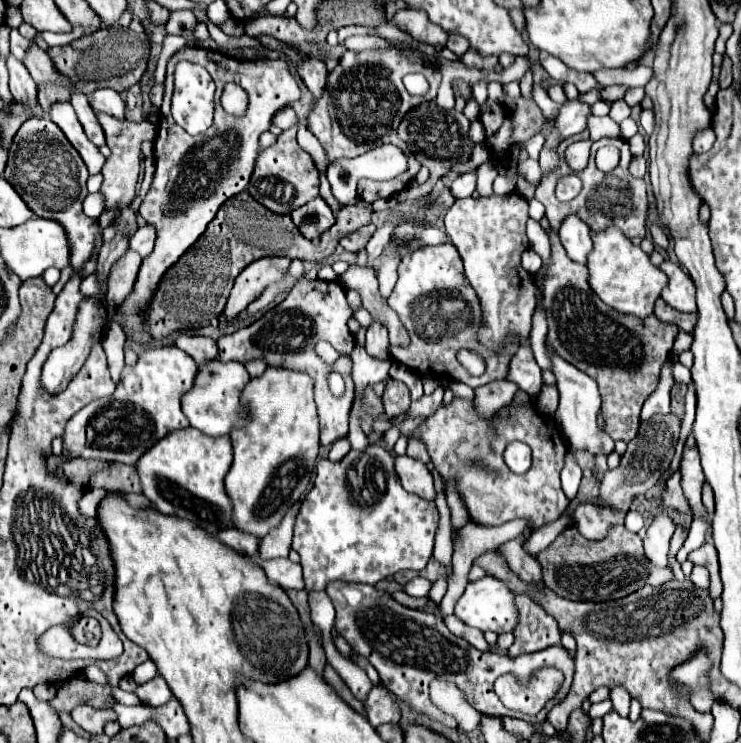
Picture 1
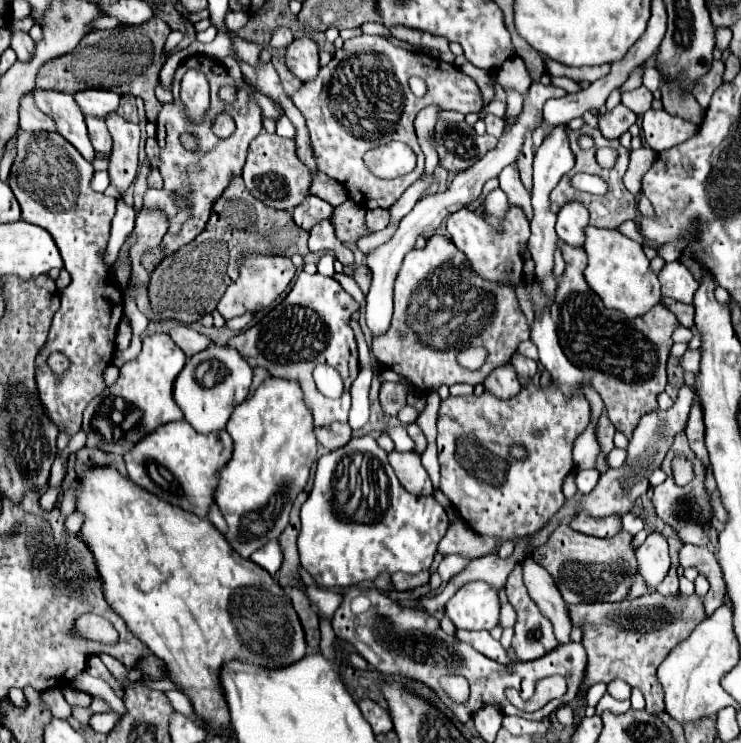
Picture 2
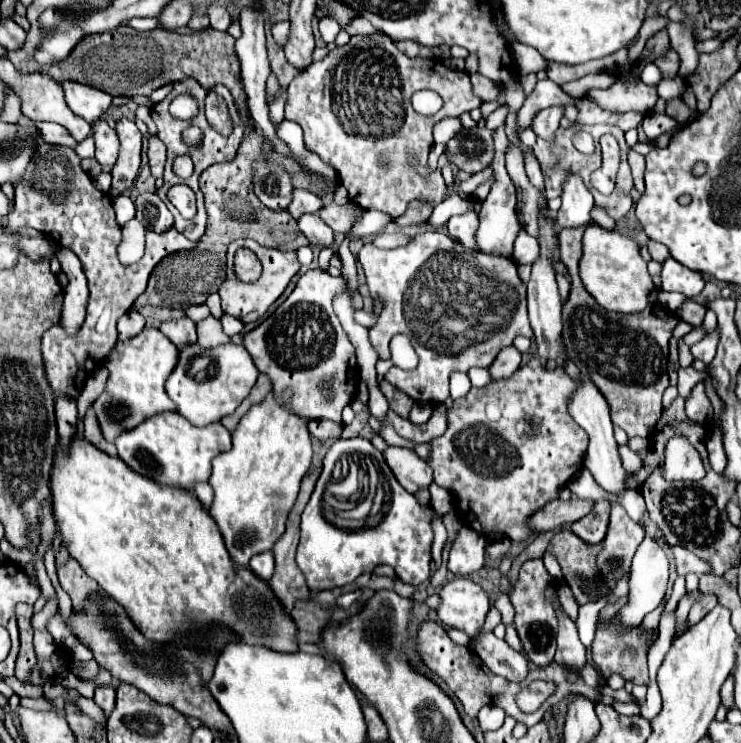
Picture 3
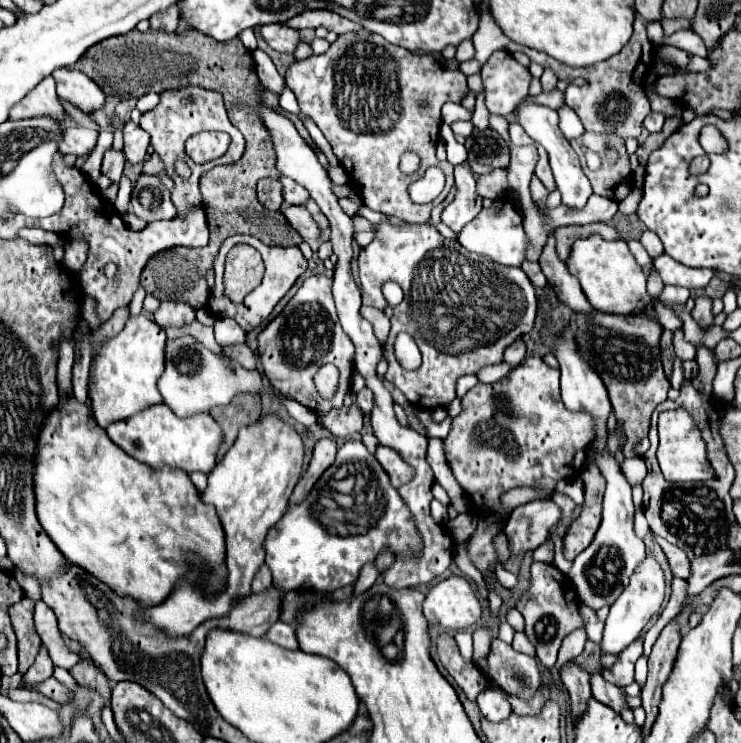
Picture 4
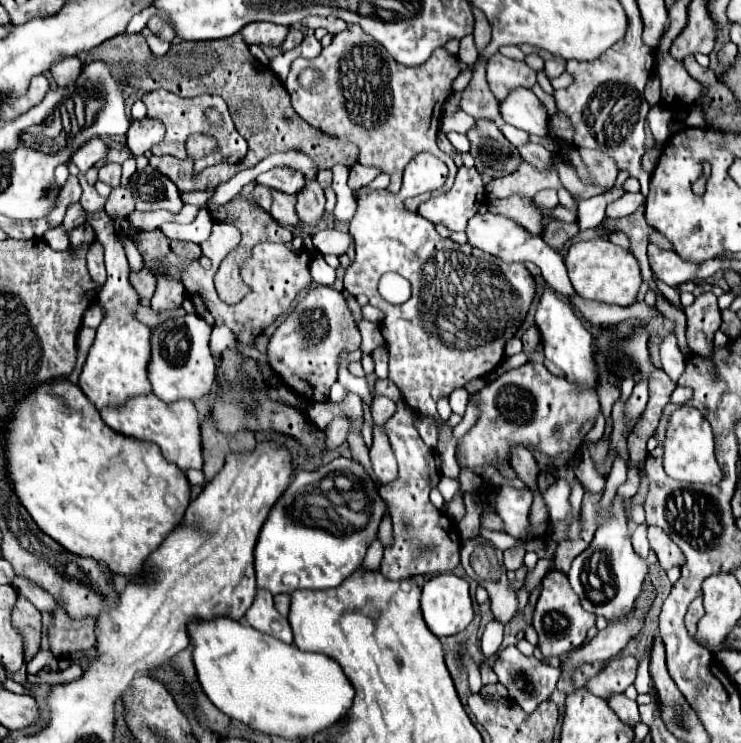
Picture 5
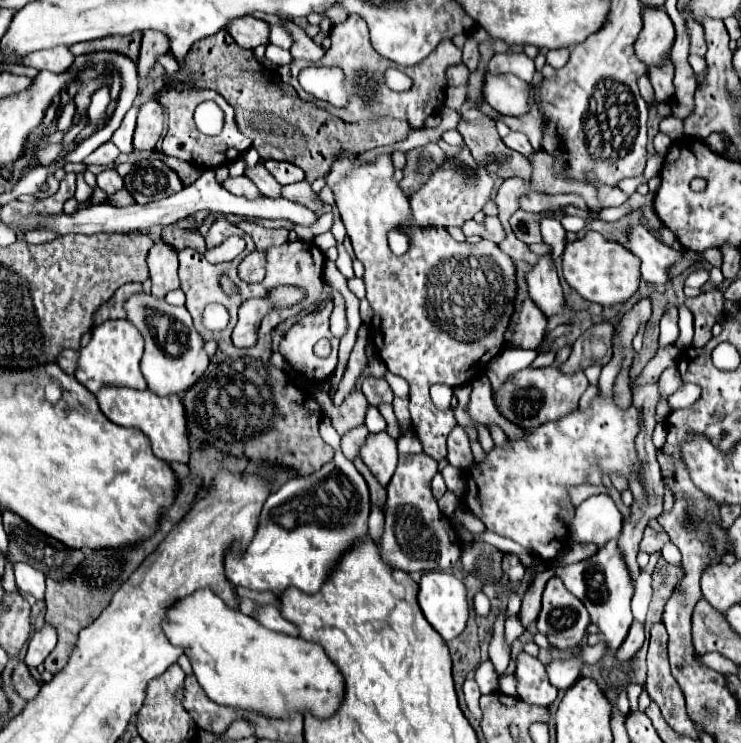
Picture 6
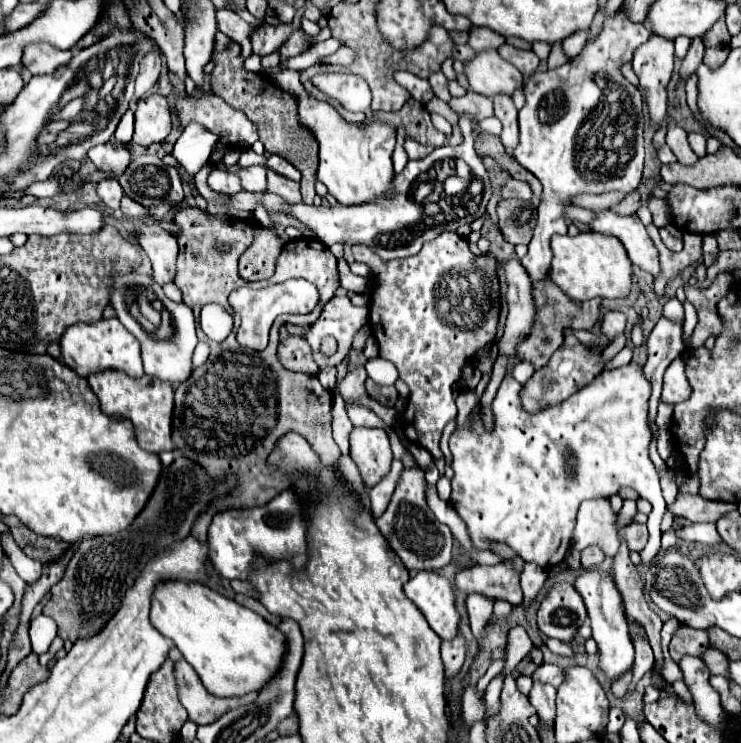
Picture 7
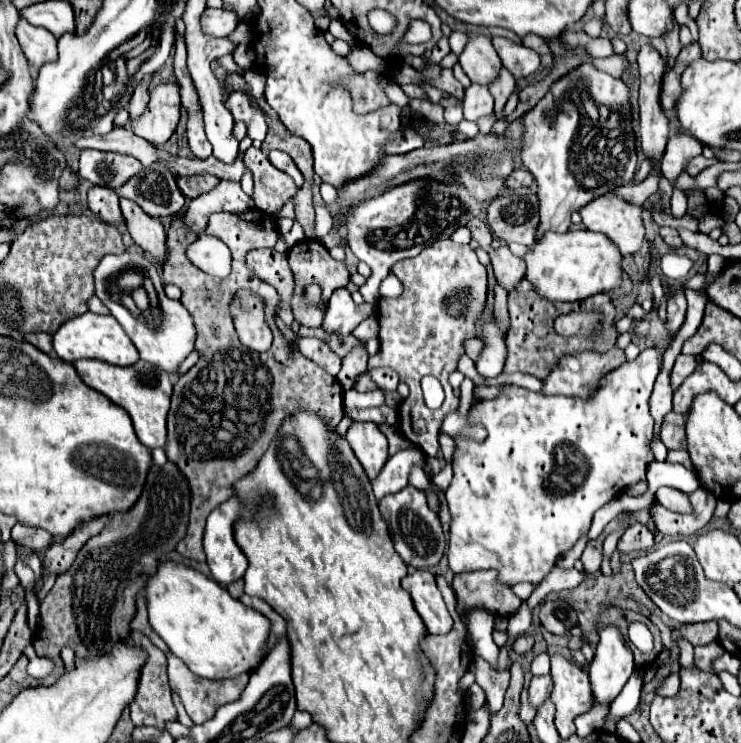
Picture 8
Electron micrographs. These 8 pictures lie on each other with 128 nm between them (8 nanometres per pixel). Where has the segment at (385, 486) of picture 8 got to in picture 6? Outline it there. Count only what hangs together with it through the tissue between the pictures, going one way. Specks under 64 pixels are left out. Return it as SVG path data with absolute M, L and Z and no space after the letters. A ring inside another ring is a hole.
M411 431L404 433L397 439L397 449L399 455L417 454L423 451L419 439ZM372 506L372 512L370 512L370 520L368 520L368 526L370 526L370 538L380 544L380 538L382 538L382 530L384 530L384 514Z

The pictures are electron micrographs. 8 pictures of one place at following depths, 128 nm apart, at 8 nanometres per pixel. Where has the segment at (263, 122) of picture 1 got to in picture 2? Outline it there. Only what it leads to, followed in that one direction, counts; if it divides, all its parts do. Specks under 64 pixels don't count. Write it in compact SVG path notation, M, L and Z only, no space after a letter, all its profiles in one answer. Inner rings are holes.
M194 54L194 56L188 56L174 72L174 80L172 80L172 96L174 100L170 104L164 104L160 116L158 116L158 144L160 144L160 174L162 174L162 180L164 180L164 186L162 190L148 190L144 194L144 206L150 208L150 210L162 210L166 216L168 216L168 234L162 238L162 248L164 248L164 256L168 254L174 254L178 248L182 248L184 244L192 242L206 226L208 218L210 218L210 212L212 212L212 206L214 202L220 198L220 194L226 190L226 186L230 184L230 180L234 176L240 176L242 174L242 166L246 164L246 150L250 146L250 142L260 134L262 130L262 110L260 106L256 104L256 100L252 98L252 88L240 80L240 92L238 92L238 100L236 104L228 106L224 102L220 102L218 98L218 88L222 84L234 84L234 78L228 74L226 66L216 60L216 58L208 58L208 56L202 56L202 54ZM188 68L198 68L202 70L208 80L210 80L210 92L212 92L212 104L210 104L210 110L204 118L204 122L200 126L194 126L188 122L188 118L182 114L184 112L184 106L180 104L180 78L182 74L188 70ZM218 114L230 114L232 120L236 122L236 130L230 138L222 140L218 136L214 136L212 132L212 122ZM184 132L192 132L198 140L198 150L196 152L188 152L182 142L180 142L180 136ZM176 196L184 196L188 206L186 208L180 208L176 204Z

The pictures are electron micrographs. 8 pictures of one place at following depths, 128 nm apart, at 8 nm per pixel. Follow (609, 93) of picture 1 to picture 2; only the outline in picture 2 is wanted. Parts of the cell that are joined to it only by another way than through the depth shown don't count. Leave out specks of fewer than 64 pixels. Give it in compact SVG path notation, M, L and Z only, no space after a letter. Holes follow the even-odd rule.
M644 66L636 68L636 70L630 74L630 78L620 86L620 92L626 92L626 90L634 90L634 88L638 88L638 86L642 84L642 70L644 70Z

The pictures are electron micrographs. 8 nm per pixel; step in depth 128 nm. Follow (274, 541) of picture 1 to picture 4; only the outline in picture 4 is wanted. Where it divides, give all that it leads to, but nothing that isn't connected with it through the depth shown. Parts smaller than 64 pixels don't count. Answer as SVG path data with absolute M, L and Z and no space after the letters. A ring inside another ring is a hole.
M262 564L262 566L260 566L260 570L258 570L258 574L254 576L254 582L252 582L252 592L262 592L262 590L266 590L266 588L270 586L270 582L272 582L270 568L268 568L266 564Z

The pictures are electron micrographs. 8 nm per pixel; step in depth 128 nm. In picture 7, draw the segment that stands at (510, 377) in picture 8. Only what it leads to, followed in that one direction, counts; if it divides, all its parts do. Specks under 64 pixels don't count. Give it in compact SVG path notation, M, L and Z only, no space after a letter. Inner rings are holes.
M520 362L520 364L512 370L512 376L514 376L520 384L524 384L532 374L534 374L534 366L530 366L528 362Z

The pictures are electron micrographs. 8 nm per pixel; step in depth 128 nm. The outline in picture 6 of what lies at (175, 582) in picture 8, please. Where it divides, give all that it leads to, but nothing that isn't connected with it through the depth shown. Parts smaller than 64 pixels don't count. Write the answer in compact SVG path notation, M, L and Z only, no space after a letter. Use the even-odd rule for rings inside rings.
M198 590L176 604L168 612L164 632L172 644L184 648L194 676L212 702L274 720L304 712L314 712L316 718L336 714L344 698L344 678L322 646L272 632L246 614L226 608L210 590Z

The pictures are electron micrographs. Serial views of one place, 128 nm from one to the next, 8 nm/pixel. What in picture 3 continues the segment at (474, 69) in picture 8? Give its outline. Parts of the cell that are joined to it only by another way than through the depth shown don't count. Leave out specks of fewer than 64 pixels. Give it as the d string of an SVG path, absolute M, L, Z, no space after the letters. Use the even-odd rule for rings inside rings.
M552 106L552 108L546 108L542 110L534 122L532 122L532 130L544 138L544 140L552 140L554 136L554 130L560 126L560 120L564 116L564 106ZM570 176L564 182L564 194L562 194L562 206L558 210L558 226L560 228L578 228L588 222L590 210L592 210L592 194L584 186L580 176Z

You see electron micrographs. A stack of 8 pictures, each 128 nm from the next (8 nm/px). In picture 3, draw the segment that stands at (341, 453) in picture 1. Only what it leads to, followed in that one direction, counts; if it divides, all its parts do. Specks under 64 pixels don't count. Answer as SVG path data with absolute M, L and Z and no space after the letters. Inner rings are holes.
M310 420L308 428L310 428L312 436L316 436L320 442L324 442L328 438L340 438L344 424L340 424L340 422L336 424L336 422L330 422L330 420Z

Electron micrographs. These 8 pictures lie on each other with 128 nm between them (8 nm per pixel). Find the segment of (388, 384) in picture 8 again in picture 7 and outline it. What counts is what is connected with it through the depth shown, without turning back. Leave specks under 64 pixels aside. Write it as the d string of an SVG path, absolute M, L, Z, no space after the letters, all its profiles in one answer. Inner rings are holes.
M376 356L366 362L366 372L376 384L394 384L398 378L398 370L394 368L392 362L386 362L384 358Z

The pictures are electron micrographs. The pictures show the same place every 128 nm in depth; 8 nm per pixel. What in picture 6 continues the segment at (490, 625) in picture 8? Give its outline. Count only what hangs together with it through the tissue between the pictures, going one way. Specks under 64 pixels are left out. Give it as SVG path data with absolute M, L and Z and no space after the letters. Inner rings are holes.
M478 592L474 596L474 610L476 610L478 616L486 616L490 612L490 600L488 600L488 596L484 592Z

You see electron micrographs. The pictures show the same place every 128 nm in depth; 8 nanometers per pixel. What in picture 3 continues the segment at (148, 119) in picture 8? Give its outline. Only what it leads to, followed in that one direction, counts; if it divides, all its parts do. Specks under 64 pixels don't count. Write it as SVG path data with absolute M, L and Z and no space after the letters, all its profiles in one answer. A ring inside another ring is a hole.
M128 118L116 122L116 134L120 138L120 156L112 168L112 188L126 192L134 186L134 180L140 170L142 134Z

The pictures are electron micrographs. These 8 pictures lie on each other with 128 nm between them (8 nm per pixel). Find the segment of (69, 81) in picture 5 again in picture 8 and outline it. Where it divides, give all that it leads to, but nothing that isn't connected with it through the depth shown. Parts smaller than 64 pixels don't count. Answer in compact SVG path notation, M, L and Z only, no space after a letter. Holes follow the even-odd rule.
M20 20L16 26L16 36L22 46L22 52L26 54L26 60L40 68L46 62L54 62L58 58L56 52L56 36L50 34L46 28L38 28L28 24L26 20Z

